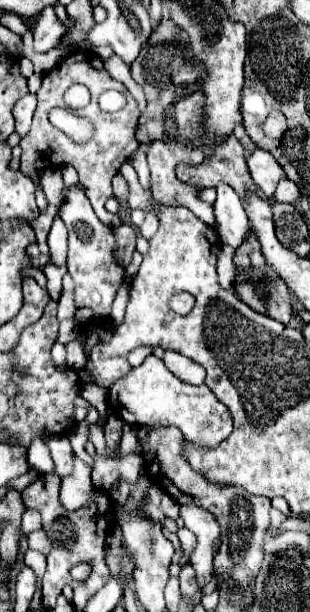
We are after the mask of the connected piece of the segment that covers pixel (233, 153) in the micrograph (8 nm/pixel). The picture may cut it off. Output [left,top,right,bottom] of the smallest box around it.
[176,138,256,198]

